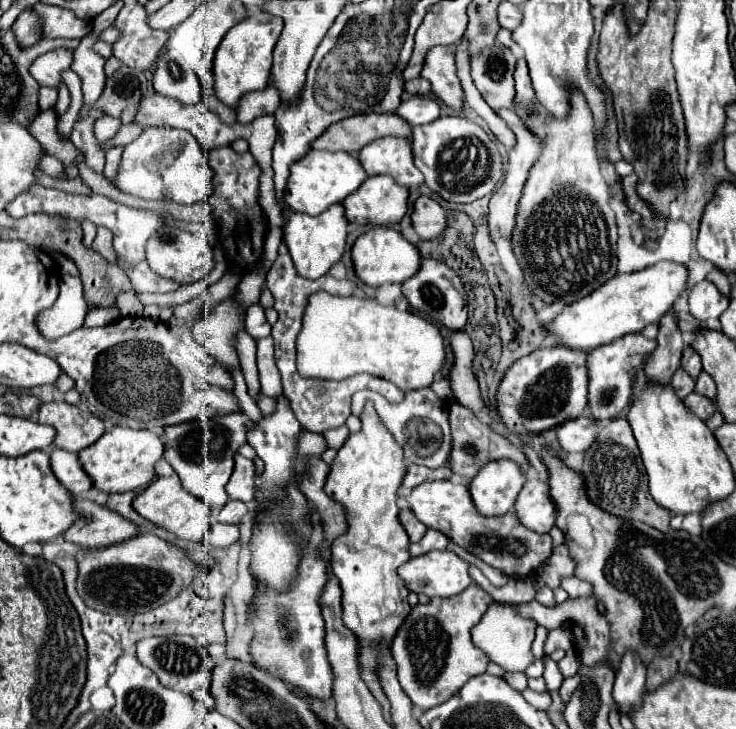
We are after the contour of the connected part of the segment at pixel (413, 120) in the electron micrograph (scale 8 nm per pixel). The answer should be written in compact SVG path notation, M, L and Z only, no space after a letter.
M412 96L398 106L396 114L400 114L410 126L418 126L434 122L442 114L442 108L430 96Z

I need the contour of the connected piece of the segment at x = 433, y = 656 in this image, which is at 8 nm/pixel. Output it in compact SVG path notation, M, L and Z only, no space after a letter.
M470 584L458 596L430 598L428 604L416 604L390 642L390 652L398 664L398 680L404 692L420 710L430 710L446 702L472 676L486 672L488 656L472 644L470 630L488 610L492 596L478 584Z

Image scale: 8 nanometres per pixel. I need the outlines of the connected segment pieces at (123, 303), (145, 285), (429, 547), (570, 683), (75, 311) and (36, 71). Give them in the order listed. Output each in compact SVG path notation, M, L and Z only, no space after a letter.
M120 292L116 296L116 308L120 310L122 316L140 316L142 314L142 306L140 302L136 300L136 294L134 292Z
M146 260L138 262L134 268L128 270L128 280L136 292L170 292L178 288L176 282L156 276Z
M430 528L430 530L426 530L426 534L422 536L420 542L410 544L410 554L412 554L412 556L420 556L420 554L424 554L424 552L444 550L446 544L448 544L448 538L446 538L442 532Z
M572 676L572 678L564 678L564 682L562 682L562 686L560 686L560 698L562 698L562 702L564 702L564 706L568 704L568 700L570 700L570 694L578 688L582 684L582 678L580 676Z
M64 274L60 278L59 287L56 304L44 310L36 320L40 332L50 340L80 328L88 310L80 277Z
M58 48L54 52L48 52L34 60L30 66L30 74L40 86L56 88L60 84L60 74L68 70L72 64L72 50Z

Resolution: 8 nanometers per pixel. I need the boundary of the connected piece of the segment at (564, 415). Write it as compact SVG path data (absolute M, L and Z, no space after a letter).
M554 346L538 348L532 354L520 358L500 382L496 404L502 422L518 434L538 434L578 418L588 406L586 352Z

